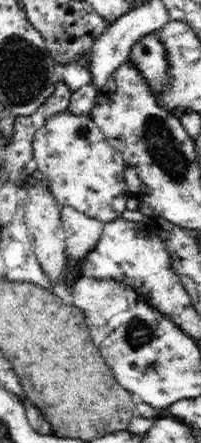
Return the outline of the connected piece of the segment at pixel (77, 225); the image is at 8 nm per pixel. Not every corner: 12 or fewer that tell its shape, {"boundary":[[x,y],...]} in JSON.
{"boundary":[[62,206],[69,264],[101,240],[104,223]]}

